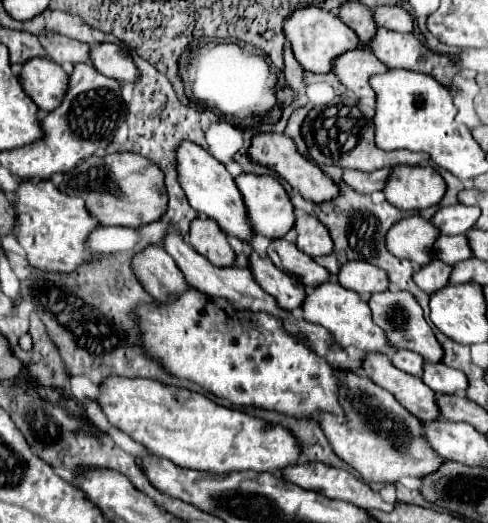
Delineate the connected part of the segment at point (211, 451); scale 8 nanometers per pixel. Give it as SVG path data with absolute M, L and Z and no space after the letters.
M111 376L99 384L99 396L95 398L107 416L109 424L127 432L135 442L143 444L153 454L159 454L171 460L177 466L205 470L205 472L239 472L239 470L255 470L255 472L277 472L289 464L297 462L299 446L293 434L283 426L267 426L265 422L225 406L215 404L207 396L199 392L191 392L185 388L163 386L159 382L151 382L147 378L119 378Z

